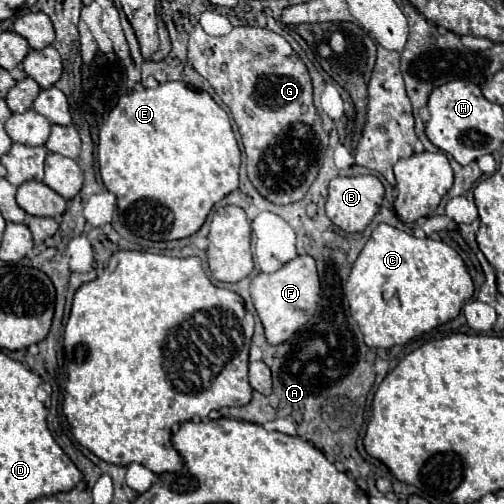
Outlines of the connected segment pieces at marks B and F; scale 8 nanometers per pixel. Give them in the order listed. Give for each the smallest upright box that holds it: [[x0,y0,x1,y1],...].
[[326,174,384,232],[250,256,320,344]]

